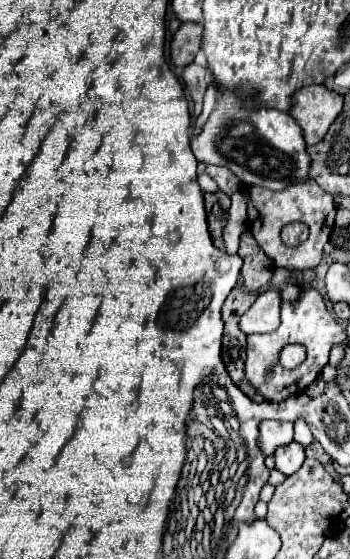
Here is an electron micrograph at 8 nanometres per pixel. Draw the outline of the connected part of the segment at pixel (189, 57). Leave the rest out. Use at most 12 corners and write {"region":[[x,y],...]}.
{"region":[[183,23],[171,41],[175,67],[193,63],[203,27]]}

